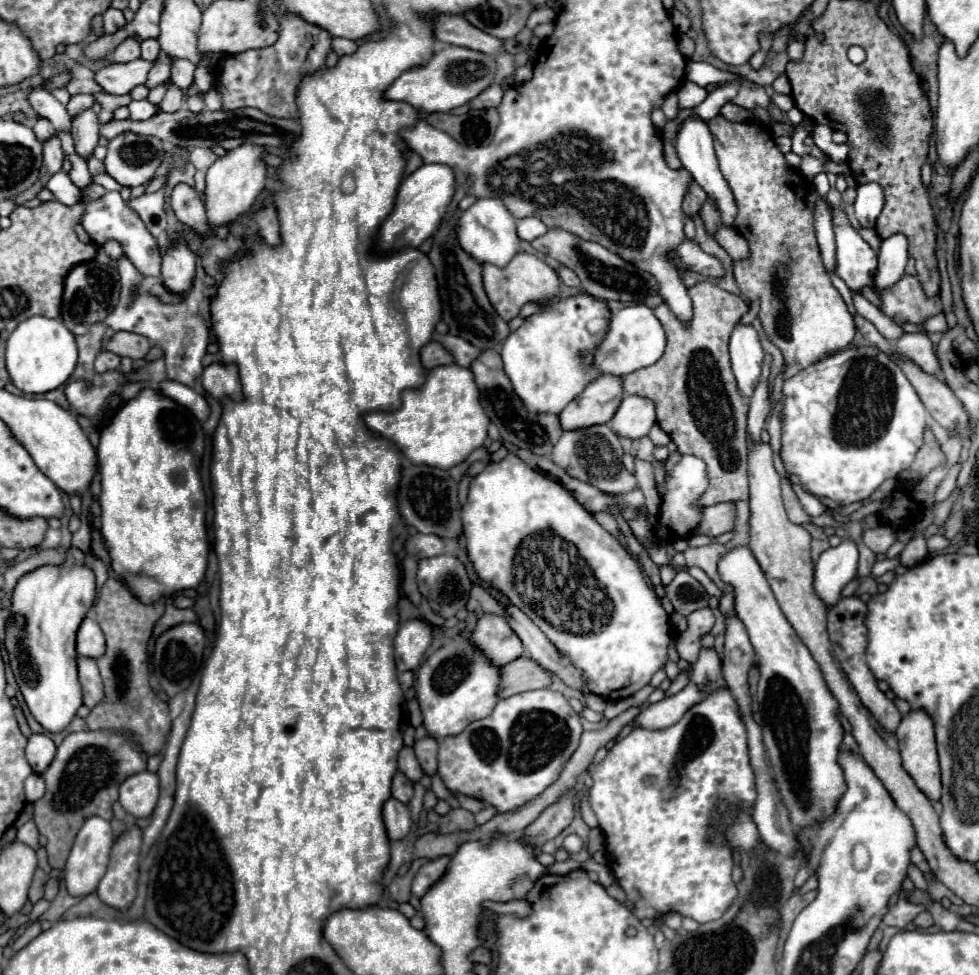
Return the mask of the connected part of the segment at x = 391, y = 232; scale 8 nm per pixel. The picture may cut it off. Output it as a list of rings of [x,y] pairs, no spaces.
[[[424,163],[414,173],[404,177],[398,195],[394,211],[386,217],[386,221],[380,227],[380,239],[378,247],[382,253],[398,251],[406,245],[420,247],[440,225],[440,221],[446,215],[446,209],[454,197],[456,191],[456,177],[454,169],[450,165],[436,165],[436,163]]]

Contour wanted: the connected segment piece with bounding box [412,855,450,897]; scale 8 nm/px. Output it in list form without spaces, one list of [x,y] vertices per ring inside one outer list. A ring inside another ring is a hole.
[[[440,855],[428,863],[424,863],[416,877],[414,877],[414,883],[412,883],[412,893],[422,897],[430,885],[434,885],[440,877],[444,877],[446,869],[448,869],[448,863],[450,863],[450,855]]]

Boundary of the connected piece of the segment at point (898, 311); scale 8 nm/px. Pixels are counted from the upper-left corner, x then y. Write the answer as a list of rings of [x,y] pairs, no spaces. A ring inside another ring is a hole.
[[[904,275],[892,287],[878,291],[880,311],[888,315],[896,325],[904,323],[924,323],[932,317],[932,313],[942,311],[940,295],[928,297],[914,275]],[[940,305],[940,311],[938,311]]]

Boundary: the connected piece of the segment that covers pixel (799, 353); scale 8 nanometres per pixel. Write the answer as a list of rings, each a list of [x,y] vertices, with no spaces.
[[[722,115],[706,121],[710,133],[714,135],[714,149],[720,163],[720,171],[726,177],[730,189],[734,191],[738,203],[738,219],[736,227],[740,235],[750,243],[750,257],[744,261],[734,261],[734,277],[748,301],[760,297],[762,307],[758,319],[768,335],[768,339],[782,351],[786,359],[784,379],[794,377],[798,371],[814,365],[830,353],[838,353],[846,349],[856,333],[852,315],[832,285],[820,257],[820,249],[814,235],[814,217],[812,209],[806,203],[806,185],[802,185],[802,175],[790,169],[784,163],[784,155],[778,151],[768,129],[762,129],[760,123],[734,123],[724,119]]]

